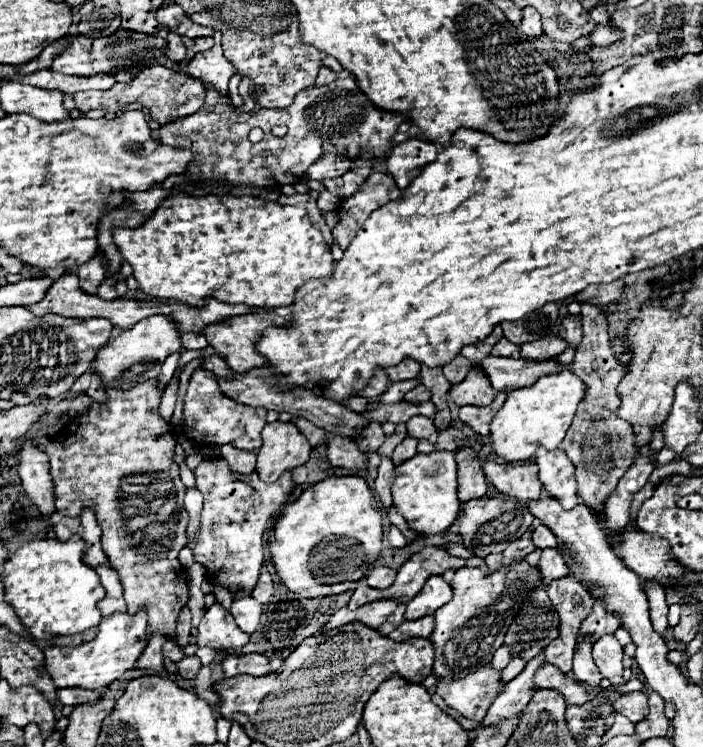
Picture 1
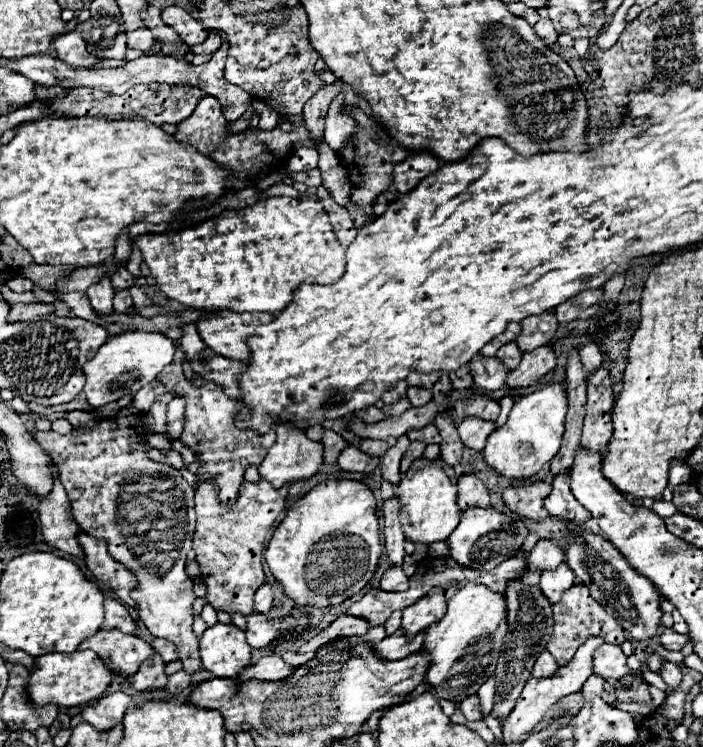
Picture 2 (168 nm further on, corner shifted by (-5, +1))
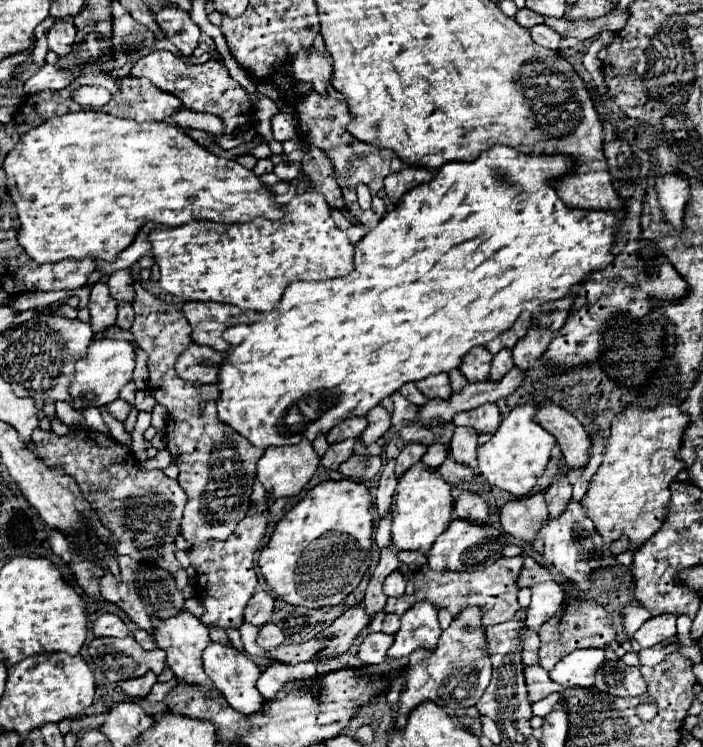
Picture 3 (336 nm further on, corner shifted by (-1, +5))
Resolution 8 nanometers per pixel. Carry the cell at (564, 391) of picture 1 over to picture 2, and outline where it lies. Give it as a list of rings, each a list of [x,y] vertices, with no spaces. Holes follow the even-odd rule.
[[[548,385],[544,389],[520,397],[512,407],[506,425],[496,429],[488,437],[486,447],[482,451],[484,463],[506,479],[534,477],[544,467],[544,463],[552,461],[552,457],[560,449],[566,411],[568,411],[568,397],[564,385]]]

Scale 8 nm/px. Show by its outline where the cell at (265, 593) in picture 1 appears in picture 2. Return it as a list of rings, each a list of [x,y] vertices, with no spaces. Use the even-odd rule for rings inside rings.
[[[264,583],[254,597],[254,611],[256,613],[268,613],[272,607],[272,587],[268,583]]]

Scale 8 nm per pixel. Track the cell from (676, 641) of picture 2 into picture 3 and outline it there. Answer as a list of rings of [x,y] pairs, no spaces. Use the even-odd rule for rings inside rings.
[[[670,639],[670,641],[662,641],[654,647],[648,647],[648,649],[640,649],[640,663],[642,665],[648,665],[648,667],[654,667],[658,663],[664,661],[666,655],[674,653],[678,649],[678,641],[676,639]]]

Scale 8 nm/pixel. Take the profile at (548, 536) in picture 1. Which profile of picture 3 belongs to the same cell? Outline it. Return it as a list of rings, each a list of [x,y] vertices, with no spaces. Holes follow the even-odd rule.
[[[526,557],[524,567],[520,571],[520,577],[518,577],[520,587],[532,587],[540,581],[550,581],[550,579],[552,579],[552,573],[544,565],[536,563],[532,557]]]

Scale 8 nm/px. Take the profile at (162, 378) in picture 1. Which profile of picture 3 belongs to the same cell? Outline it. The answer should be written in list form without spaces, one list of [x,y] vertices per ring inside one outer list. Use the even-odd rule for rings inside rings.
[[[116,399],[116,401],[112,401],[112,403],[108,405],[108,411],[110,411],[118,421],[126,421],[130,409],[132,409],[132,405],[130,405],[128,401],[124,401],[124,399]]]

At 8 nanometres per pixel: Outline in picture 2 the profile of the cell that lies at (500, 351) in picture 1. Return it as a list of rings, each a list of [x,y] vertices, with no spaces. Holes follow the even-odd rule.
[[[508,343],[504,347],[500,347],[500,351],[496,353],[496,357],[508,367],[508,369],[516,369],[520,359],[522,359],[522,351],[516,347],[516,343]]]

